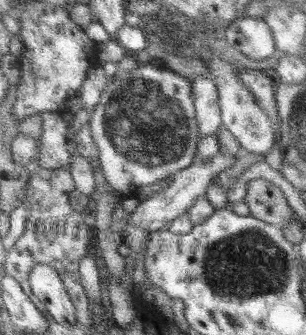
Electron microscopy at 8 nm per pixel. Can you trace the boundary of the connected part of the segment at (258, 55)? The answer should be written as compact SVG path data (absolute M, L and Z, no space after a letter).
M240 18L230 23L224 35L230 46L255 61L262 62L275 51L272 33L262 18Z

